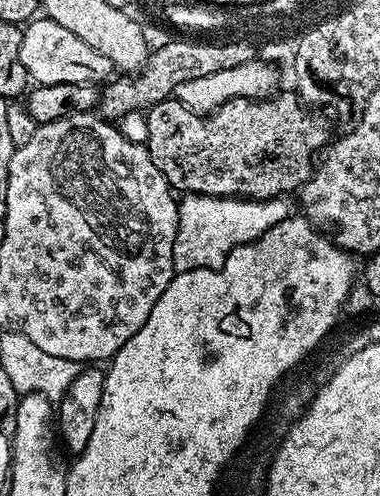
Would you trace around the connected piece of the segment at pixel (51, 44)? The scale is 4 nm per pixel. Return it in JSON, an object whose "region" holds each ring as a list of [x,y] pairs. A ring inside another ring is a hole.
{"region":[[[44,17],[34,18],[24,24],[19,57],[30,80],[43,86],[62,85],[64,82],[72,85],[76,83],[101,85],[115,71],[112,61],[103,57],[103,53],[91,49],[91,45],[87,45],[83,37],[75,37],[71,29],[63,29],[63,25]]]}

